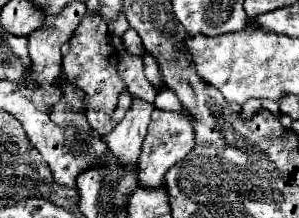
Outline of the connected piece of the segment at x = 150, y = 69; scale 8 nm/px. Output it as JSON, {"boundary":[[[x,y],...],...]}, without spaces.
{"boundary":[[[144,55],[142,59],[144,59],[144,73],[146,73],[146,77],[152,81],[152,85],[154,85],[156,89],[164,89],[162,73],[160,73],[158,63],[154,61],[154,57],[152,57],[152,55]]]}

